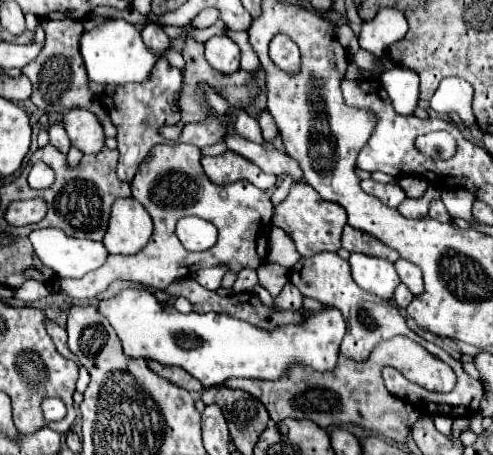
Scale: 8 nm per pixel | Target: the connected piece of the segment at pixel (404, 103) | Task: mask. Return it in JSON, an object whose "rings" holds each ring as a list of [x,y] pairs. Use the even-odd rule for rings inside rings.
{"rings":[[[391,68],[383,72],[381,84],[387,90],[395,112],[401,116],[411,116],[419,102],[419,76],[407,68]]]}

